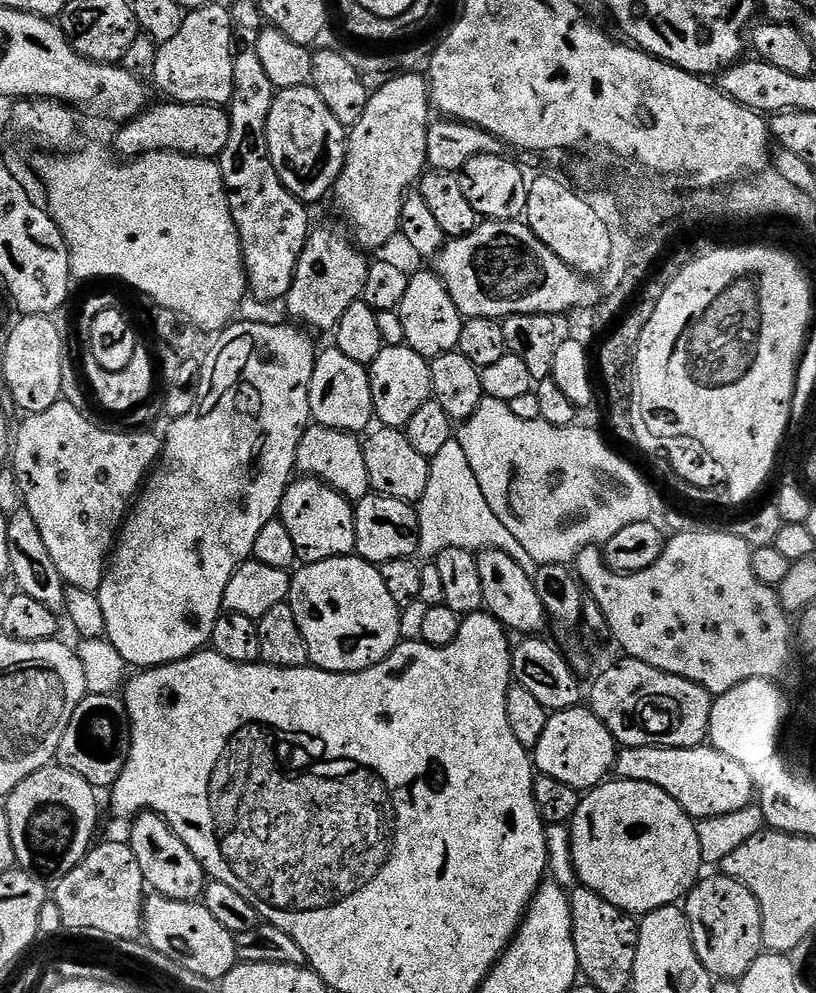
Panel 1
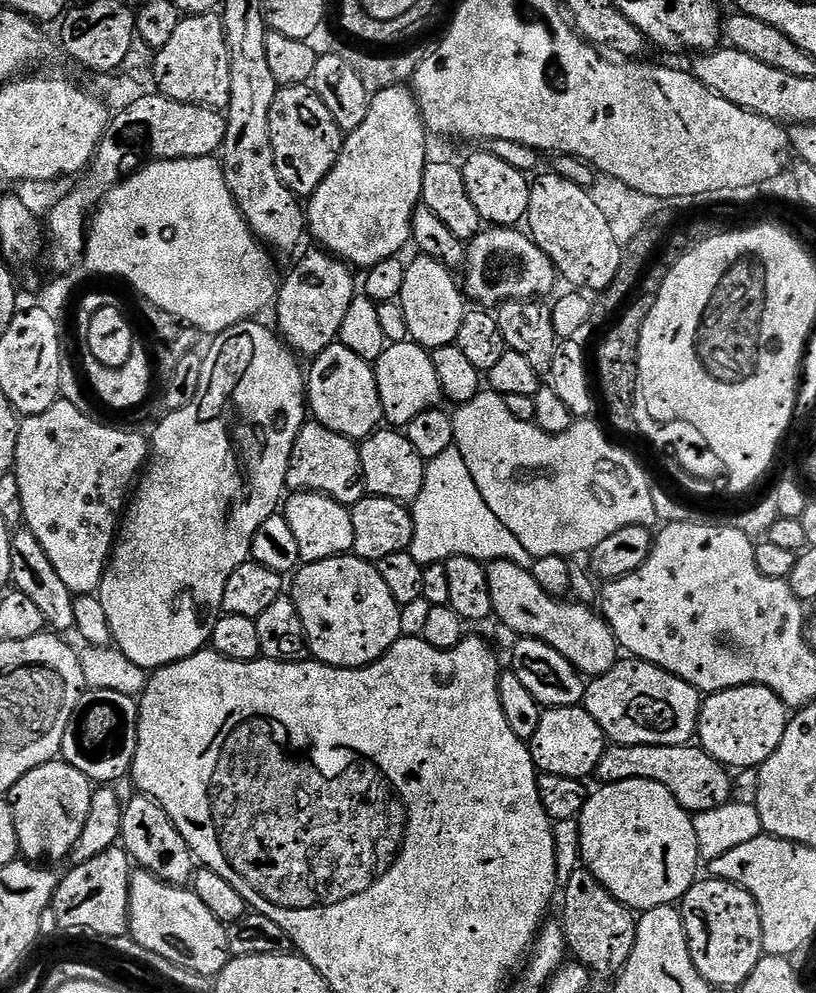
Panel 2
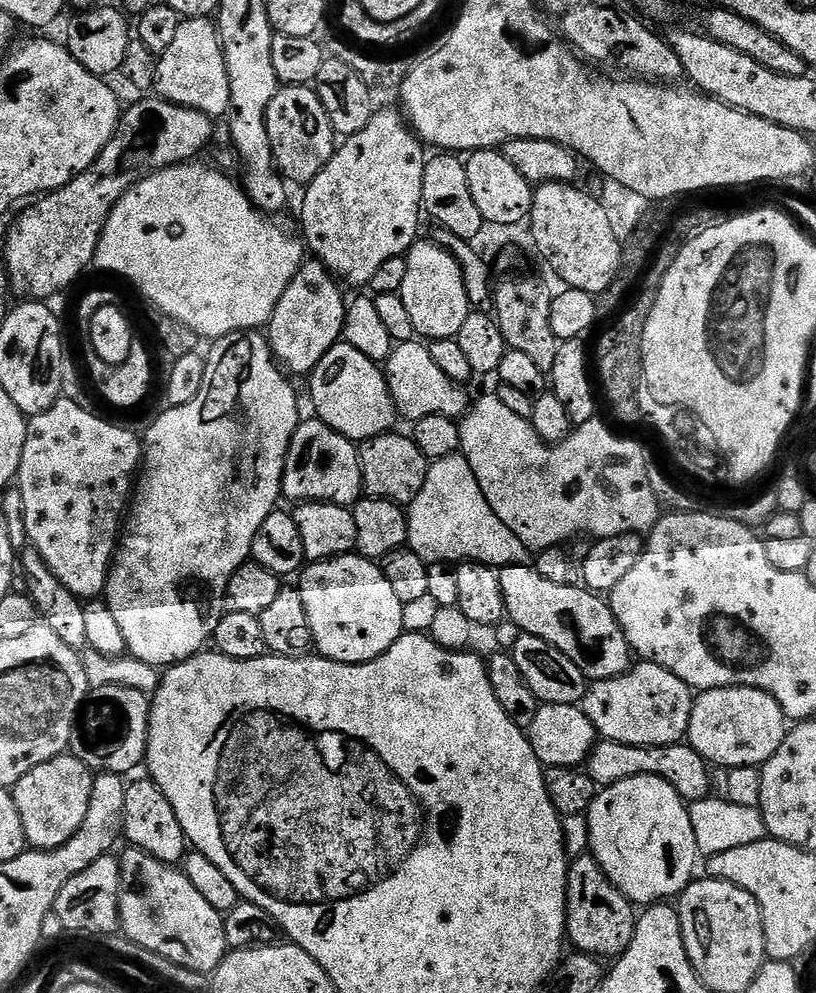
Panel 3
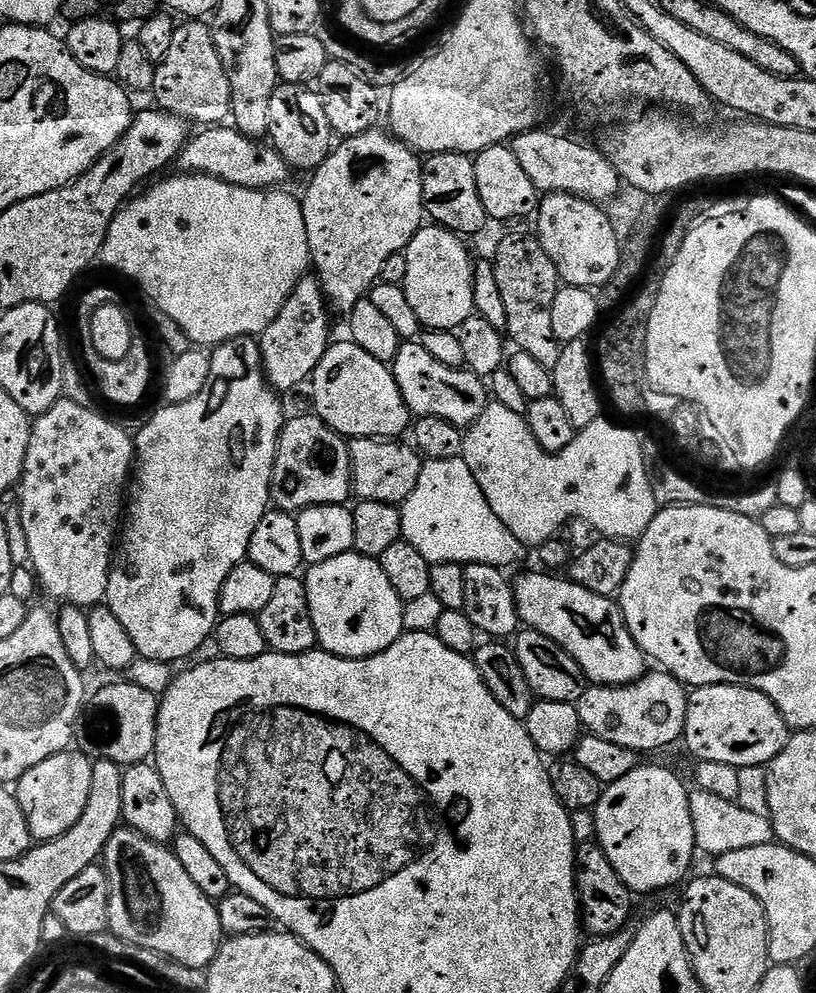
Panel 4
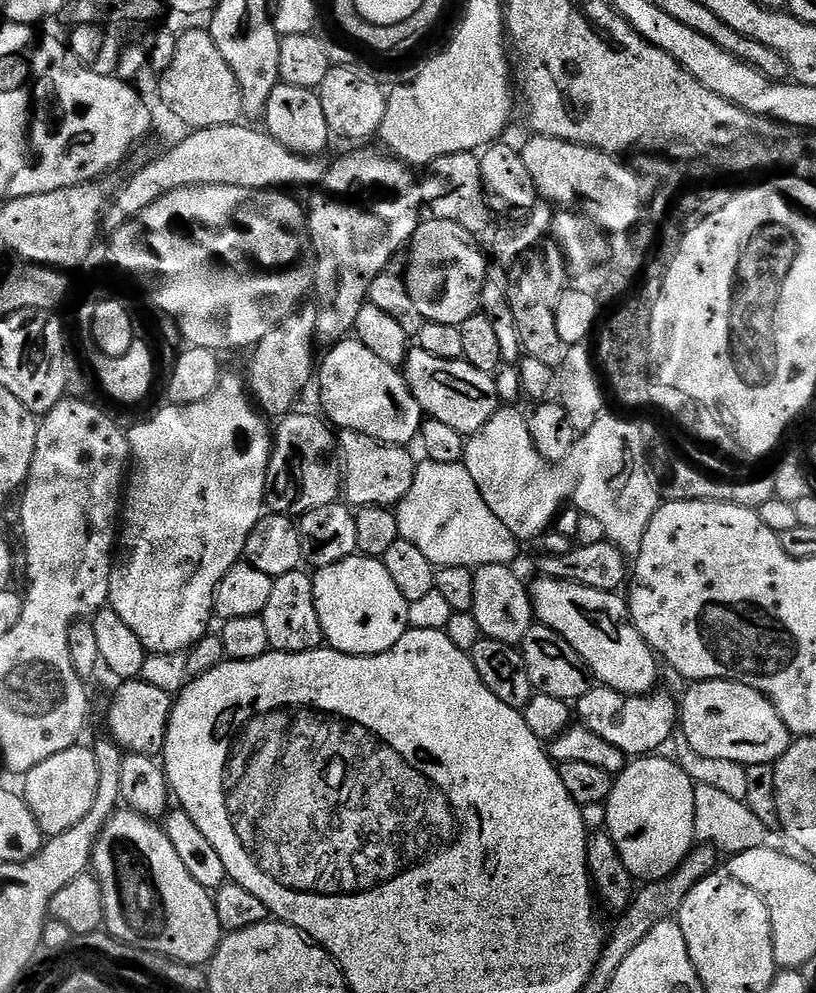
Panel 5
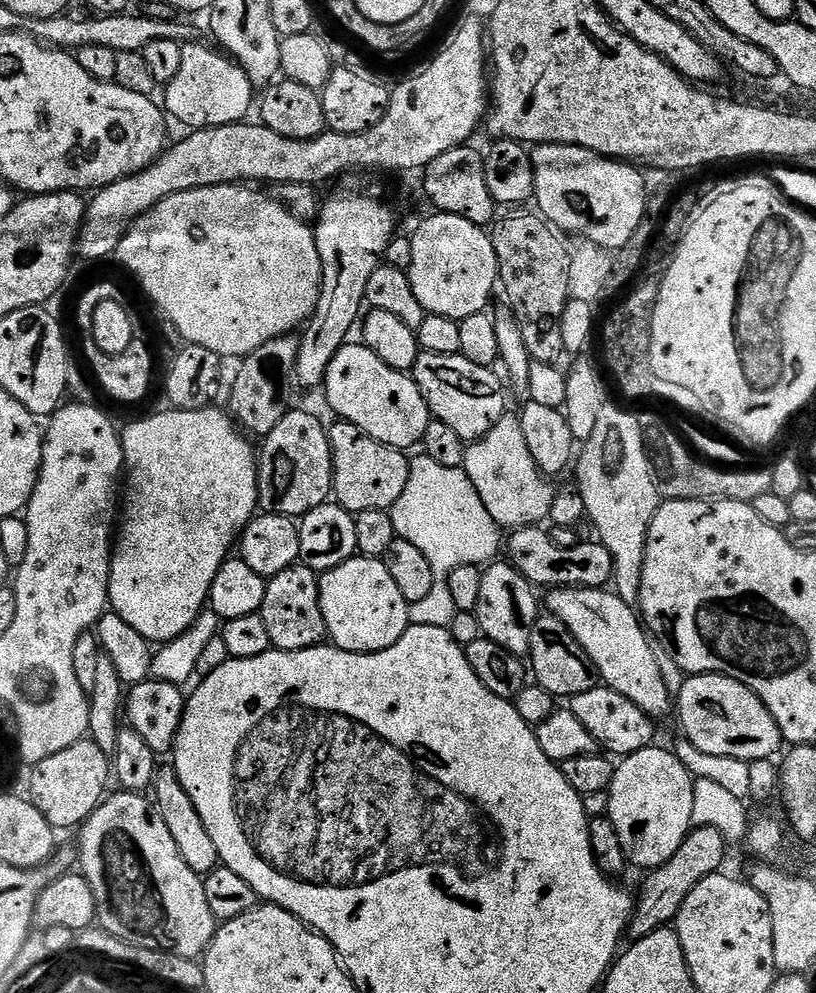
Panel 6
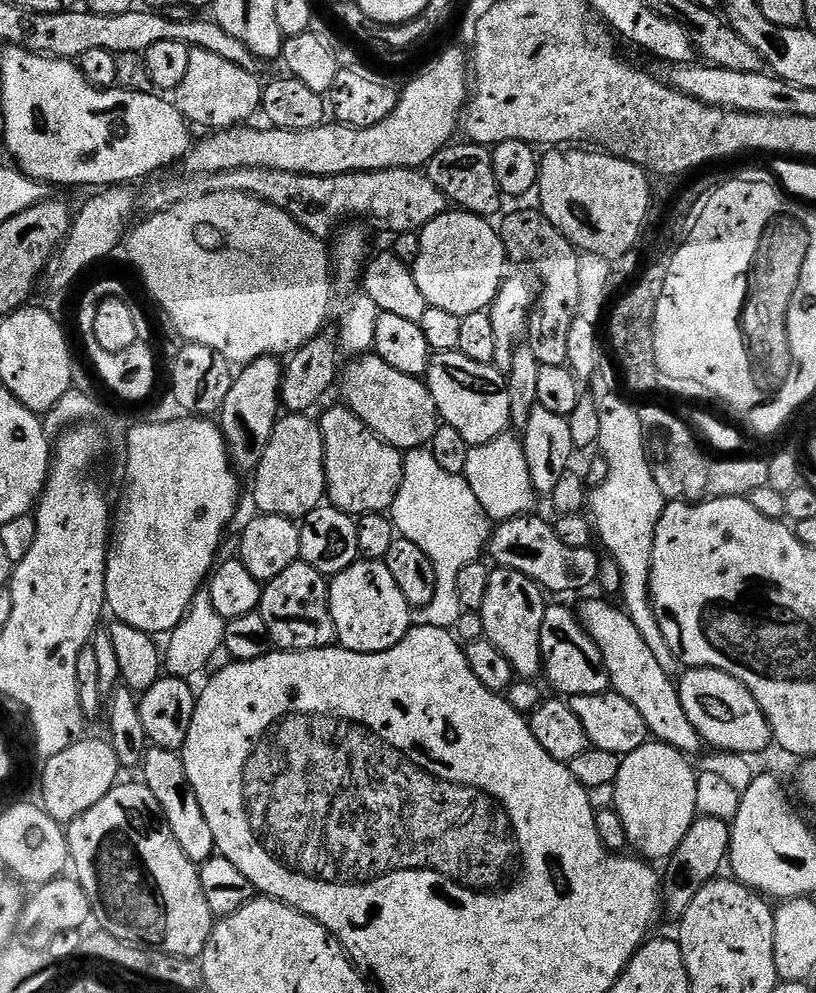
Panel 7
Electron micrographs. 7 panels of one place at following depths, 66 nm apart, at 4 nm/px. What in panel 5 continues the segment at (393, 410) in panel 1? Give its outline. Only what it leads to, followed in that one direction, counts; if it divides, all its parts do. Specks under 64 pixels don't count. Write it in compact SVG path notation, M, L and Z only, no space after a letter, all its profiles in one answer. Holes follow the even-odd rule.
M419 346L409 347L402 371L404 380L410 386L410 394L418 398L418 406L424 411L425 417L451 426L453 430L458 430L464 437L473 436L475 432L480 432L486 422L490 422L492 415L496 413L497 408L501 407L501 400L498 396L498 390L495 389L495 380L491 372L483 372L474 366L470 366L462 360L447 360L446 358L434 358L434 354L426 354Z

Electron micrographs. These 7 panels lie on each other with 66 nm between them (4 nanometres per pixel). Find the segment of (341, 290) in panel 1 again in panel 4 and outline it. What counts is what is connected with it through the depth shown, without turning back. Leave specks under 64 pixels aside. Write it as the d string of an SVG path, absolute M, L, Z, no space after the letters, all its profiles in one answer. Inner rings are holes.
M312 274L303 276L298 286L294 286L290 298L286 298L274 322L270 322L270 326L266 326L266 330L258 337L264 377L277 393L292 392L299 384L307 385L311 381L312 371L318 362L322 362L333 339L332 319L334 316L319 279Z

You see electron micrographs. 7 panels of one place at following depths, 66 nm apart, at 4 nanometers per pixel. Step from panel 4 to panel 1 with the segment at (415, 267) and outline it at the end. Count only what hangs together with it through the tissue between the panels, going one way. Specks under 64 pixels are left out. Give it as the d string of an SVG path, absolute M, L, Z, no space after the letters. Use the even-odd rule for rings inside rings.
M435 271L411 273L406 298L402 298L398 311L402 318L404 344L418 354L431 358L459 349L464 320L454 306L444 281Z

